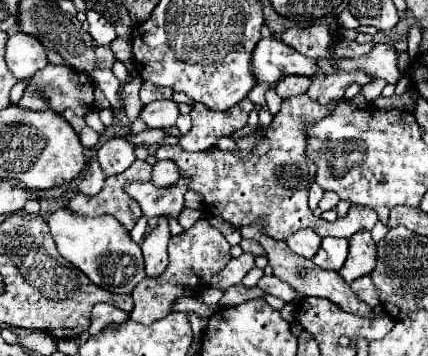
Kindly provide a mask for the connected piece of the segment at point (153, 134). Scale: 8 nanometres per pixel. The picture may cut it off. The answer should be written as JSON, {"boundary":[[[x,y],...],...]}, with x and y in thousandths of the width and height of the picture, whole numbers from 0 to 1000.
{"boundary":[[[348,362],[348,368],[334,368],[334,374],[325,374],[325,379],[297,379],[297,390],[301,390],[311,407],[329,407],[329,402],[362,407],[362,402],[376,402],[386,385],[395,385],[390,362]]]}

